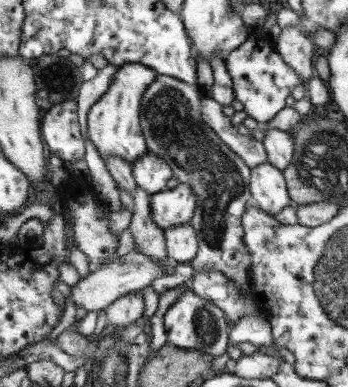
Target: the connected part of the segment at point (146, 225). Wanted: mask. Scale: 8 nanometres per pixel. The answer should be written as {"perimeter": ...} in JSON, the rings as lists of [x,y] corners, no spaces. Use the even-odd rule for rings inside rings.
{"perimeter":[[[137,185],[131,197],[134,202],[134,213],[129,229],[135,236],[136,248],[159,261],[165,267],[165,274],[173,274],[178,262],[169,256],[164,230],[151,214],[152,194],[141,185]]]}

